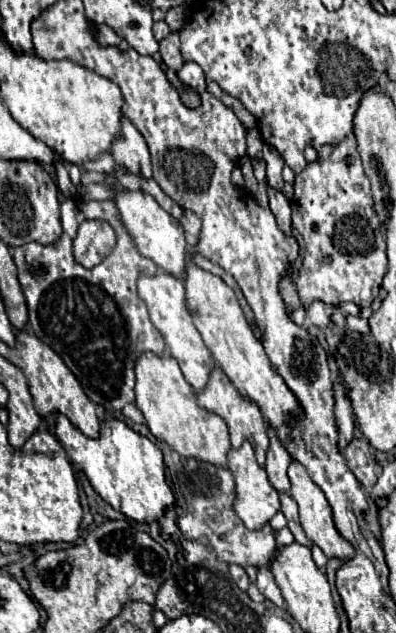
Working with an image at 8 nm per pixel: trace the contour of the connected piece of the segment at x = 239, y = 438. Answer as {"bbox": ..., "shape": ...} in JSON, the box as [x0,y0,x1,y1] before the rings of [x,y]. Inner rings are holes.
{"bbox":[197,368,267,468],"shape":[[[213,368],[211,376],[209,376],[209,382],[203,390],[197,392],[197,402],[199,406],[203,406],[205,410],[221,416],[227,426],[229,426],[229,434],[231,434],[231,444],[233,448],[241,448],[243,440],[251,440],[251,446],[255,448],[255,456],[259,460],[259,466],[265,468],[265,454],[267,454],[267,424],[263,422],[263,416],[259,412],[259,408],[253,404],[253,402],[247,402],[245,398],[241,398],[237,394],[237,390],[233,388],[231,380],[223,374],[221,368]]]}

